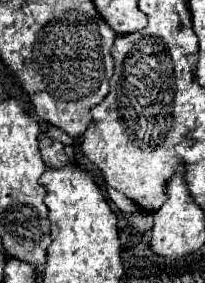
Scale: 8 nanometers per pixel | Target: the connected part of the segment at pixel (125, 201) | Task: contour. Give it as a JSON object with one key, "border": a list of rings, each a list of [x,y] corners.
{"border":[[[106,185],[108,199],[111,200],[115,206],[122,212],[130,214],[142,214],[144,213],[141,208],[136,205],[132,200],[128,199],[126,196],[113,190],[111,187]]]}

